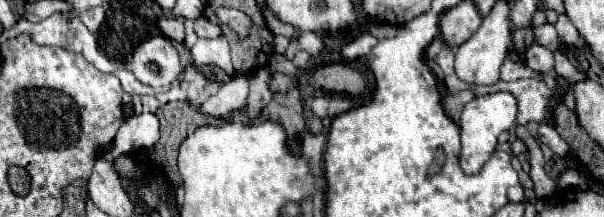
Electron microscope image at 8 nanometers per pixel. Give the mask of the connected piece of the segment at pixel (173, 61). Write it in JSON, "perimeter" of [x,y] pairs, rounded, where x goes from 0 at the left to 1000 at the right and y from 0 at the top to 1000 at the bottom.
{"perimeter":[[[268,161],[235,189],[225,217],[215,300],[219,300],[215,318],[219,332],[212,327],[212,336],[225,373],[235,373],[238,392],[248,392],[248,401],[281,392],[301,336],[298,253],[291,217],[278,171],[268,171]]]}

